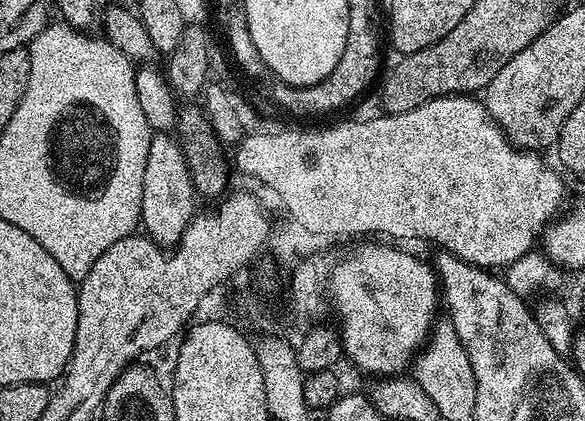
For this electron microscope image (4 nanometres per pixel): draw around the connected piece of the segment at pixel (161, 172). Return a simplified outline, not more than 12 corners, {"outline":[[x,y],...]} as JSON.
{"outline":[[152,134],[141,227],[174,248],[198,208],[184,148]]}

